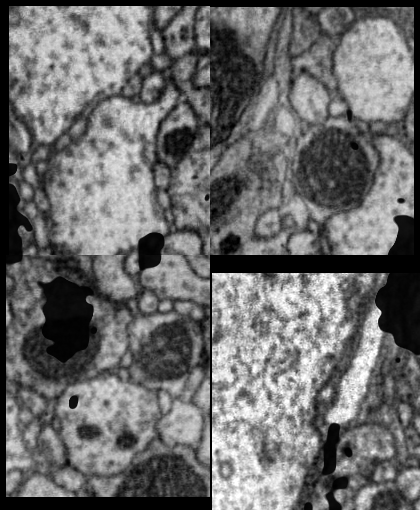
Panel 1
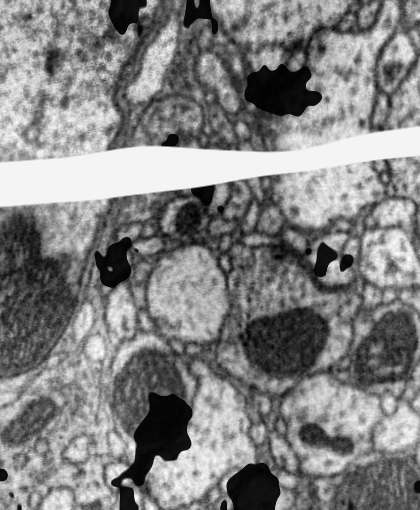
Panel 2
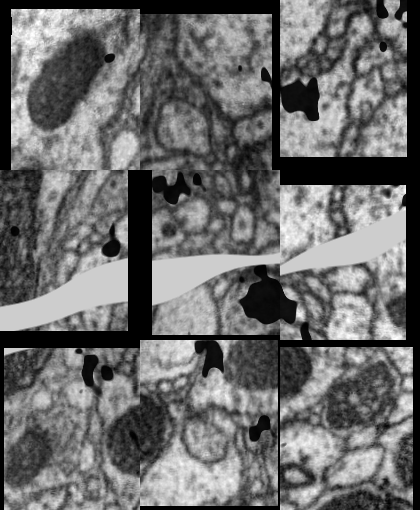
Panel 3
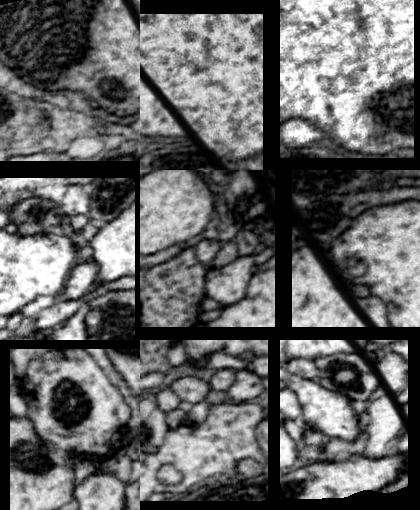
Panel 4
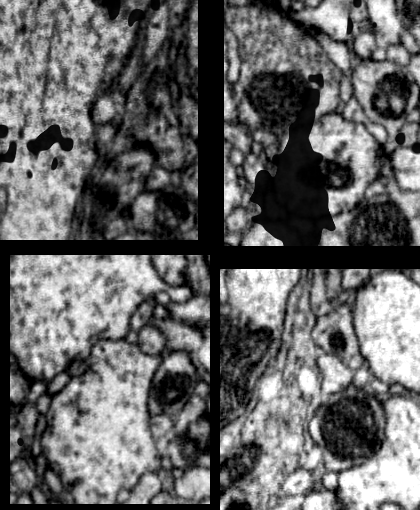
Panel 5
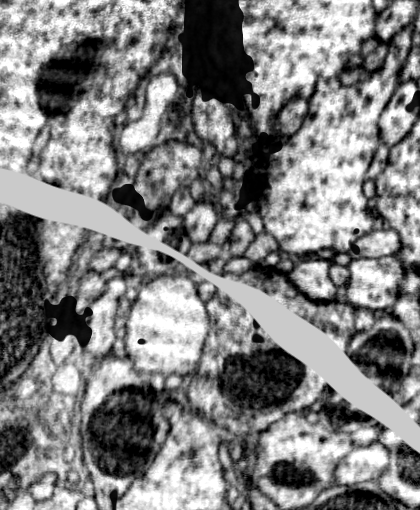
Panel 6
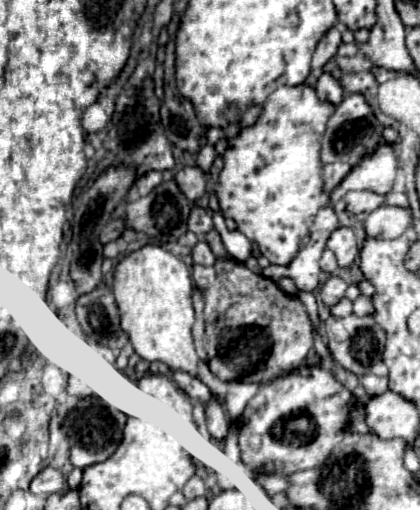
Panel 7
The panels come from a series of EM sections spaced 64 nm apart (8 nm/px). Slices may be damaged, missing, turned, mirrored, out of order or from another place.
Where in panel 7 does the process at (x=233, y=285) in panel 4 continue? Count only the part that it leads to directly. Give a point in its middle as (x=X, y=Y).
(x=238, y=245)

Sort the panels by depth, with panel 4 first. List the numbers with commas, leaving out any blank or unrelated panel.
4, 7, 5, 1, 2, 6, 3

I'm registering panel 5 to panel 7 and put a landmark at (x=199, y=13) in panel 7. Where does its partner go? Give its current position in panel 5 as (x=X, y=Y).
(x=23, y=264)

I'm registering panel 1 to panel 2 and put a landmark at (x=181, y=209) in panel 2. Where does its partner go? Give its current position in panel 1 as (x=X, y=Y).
(x=373, y=501)

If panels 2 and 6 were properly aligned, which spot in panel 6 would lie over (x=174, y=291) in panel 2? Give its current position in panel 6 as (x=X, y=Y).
(x=156, y=324)

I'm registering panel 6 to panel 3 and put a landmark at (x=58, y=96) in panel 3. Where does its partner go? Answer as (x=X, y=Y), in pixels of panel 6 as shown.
(x=64, y=81)

